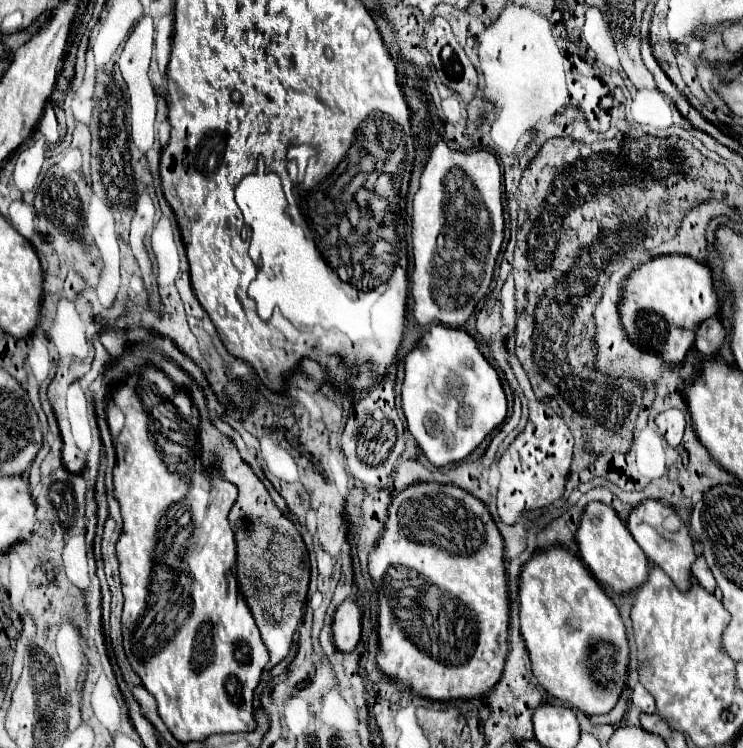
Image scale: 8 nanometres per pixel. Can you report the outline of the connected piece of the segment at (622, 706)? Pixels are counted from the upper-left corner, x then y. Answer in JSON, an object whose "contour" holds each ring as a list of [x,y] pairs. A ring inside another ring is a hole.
{"contour":[[[624,689],[624,693],[622,693],[618,705],[616,705],[610,713],[606,713],[606,715],[596,715],[596,717],[590,717],[590,719],[592,719],[594,723],[618,723],[618,721],[622,721],[624,711],[626,711],[626,699],[628,699],[628,689]]]}

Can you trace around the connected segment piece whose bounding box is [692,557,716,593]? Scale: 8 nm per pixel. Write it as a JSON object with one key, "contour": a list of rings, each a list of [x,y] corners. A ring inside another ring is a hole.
{"contour":[[[698,557],[698,559],[694,561],[694,565],[692,565],[692,575],[696,577],[696,581],[698,581],[706,591],[714,593],[714,589],[716,589],[716,581],[714,581],[714,575],[712,575],[710,567],[706,565],[704,557]]]}

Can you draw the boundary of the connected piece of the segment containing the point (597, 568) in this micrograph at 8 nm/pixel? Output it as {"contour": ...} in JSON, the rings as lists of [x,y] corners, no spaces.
{"contour":[[[596,501],[588,503],[578,527],[576,541],[584,565],[602,585],[610,587],[612,591],[630,593],[648,579],[648,557],[644,555],[644,551],[640,551],[640,547],[636,547],[636,541],[632,539],[632,535],[628,535],[626,525],[608,505]]]}

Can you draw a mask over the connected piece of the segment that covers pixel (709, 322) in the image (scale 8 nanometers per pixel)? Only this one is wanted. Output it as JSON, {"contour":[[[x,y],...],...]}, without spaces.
{"contour":[[[714,317],[714,319],[706,319],[700,327],[698,327],[698,333],[696,333],[696,349],[702,353],[702,355],[712,355],[716,353],[718,349],[722,349],[726,341],[726,331],[724,331],[724,325]]]}

